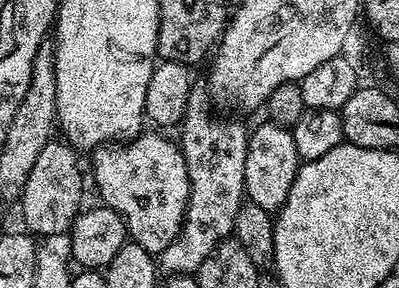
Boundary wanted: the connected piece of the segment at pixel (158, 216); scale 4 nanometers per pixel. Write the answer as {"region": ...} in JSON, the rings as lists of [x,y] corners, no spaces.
{"region":[[[144,130],[119,146],[101,146],[91,153],[92,180],[104,199],[103,207],[112,208],[124,219],[131,243],[153,254],[174,242],[188,209],[186,162],[179,143],[164,136]]]}

